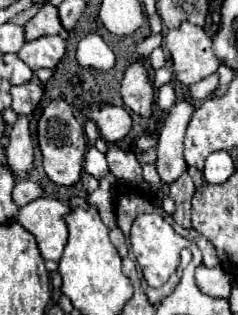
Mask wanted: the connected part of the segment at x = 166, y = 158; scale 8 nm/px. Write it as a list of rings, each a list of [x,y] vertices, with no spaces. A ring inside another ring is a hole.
[[[182,99],[170,109],[168,117],[162,123],[162,131],[156,145],[158,151],[156,171],[164,185],[170,185],[188,169],[182,153],[184,153],[184,133],[192,117],[192,111],[194,111],[192,103],[188,99]]]

